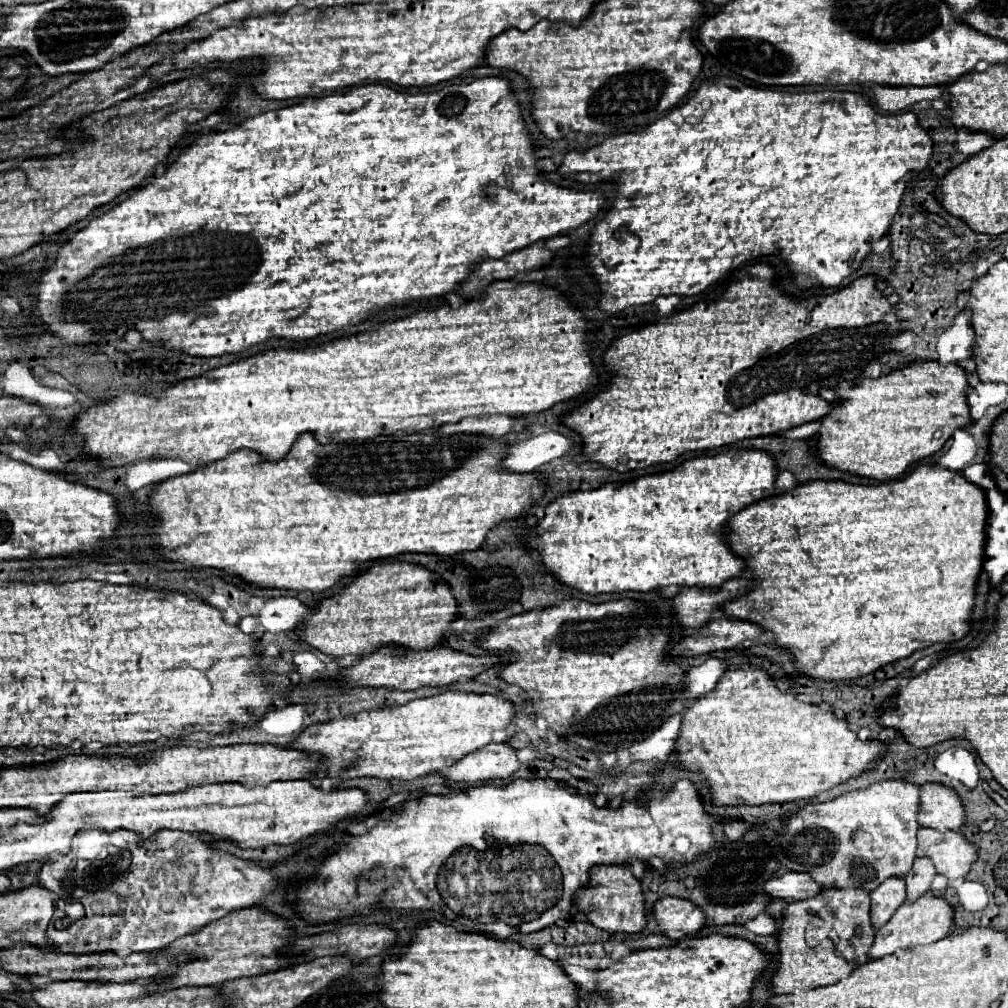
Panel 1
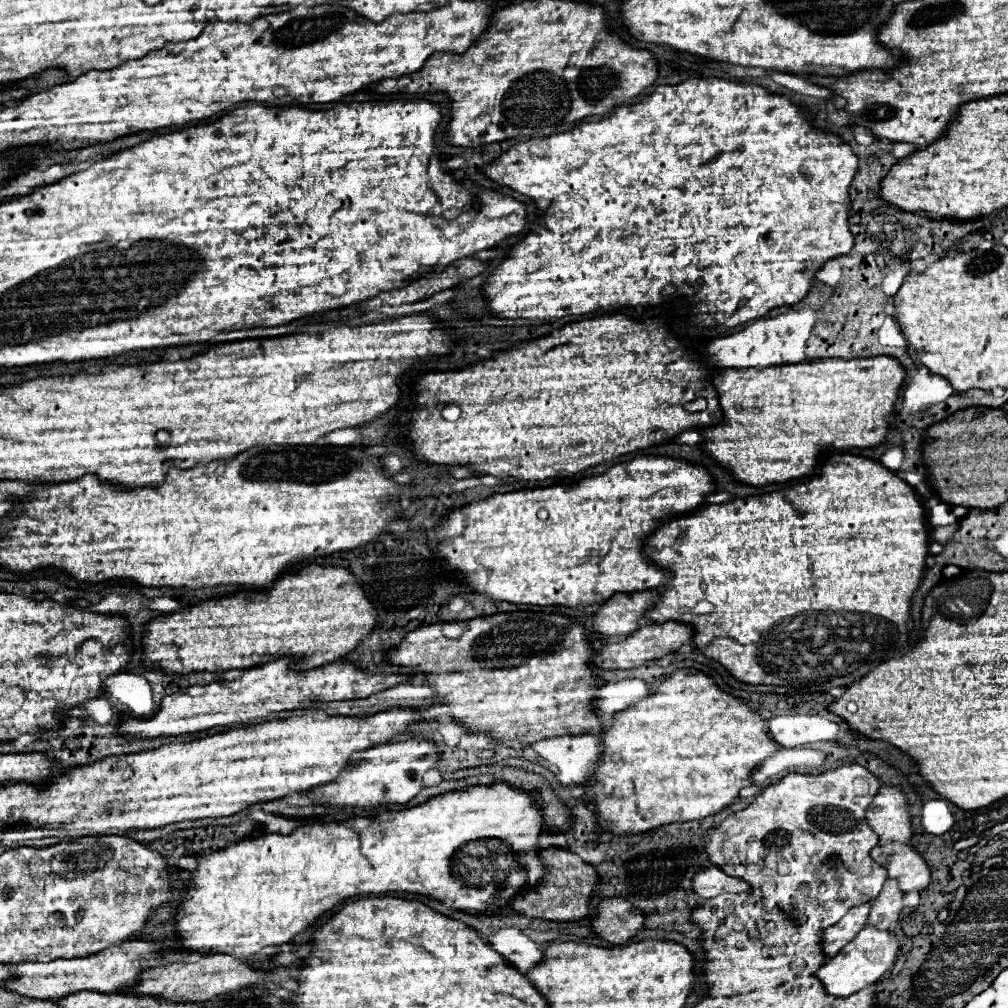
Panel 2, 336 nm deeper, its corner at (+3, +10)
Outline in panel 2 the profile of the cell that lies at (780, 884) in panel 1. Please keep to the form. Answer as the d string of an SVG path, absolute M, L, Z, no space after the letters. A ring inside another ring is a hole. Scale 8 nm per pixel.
M710 866L710 868L700 870L692 878L692 890L702 900L708 900L708 898L714 898L714 896L724 894L724 892L748 892L750 886L742 884L742 880L734 880L734 878L726 876L722 870Z

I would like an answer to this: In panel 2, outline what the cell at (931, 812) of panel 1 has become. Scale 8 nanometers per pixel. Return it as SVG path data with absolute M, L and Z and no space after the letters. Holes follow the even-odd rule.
M882 786L866 810L866 822L878 834L880 846L912 840L906 794L900 788Z

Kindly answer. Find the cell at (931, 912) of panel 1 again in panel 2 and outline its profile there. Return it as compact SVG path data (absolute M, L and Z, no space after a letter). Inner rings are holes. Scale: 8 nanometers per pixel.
M864 926L856 934L856 938L852 942L848 942L834 958L826 960L816 970L814 976L822 982L828 996L846 998L870 984L874 984L876 980L880 980L880 976L886 974L886 970L894 964L896 954L898 954L898 940L892 932L880 932L874 926Z

